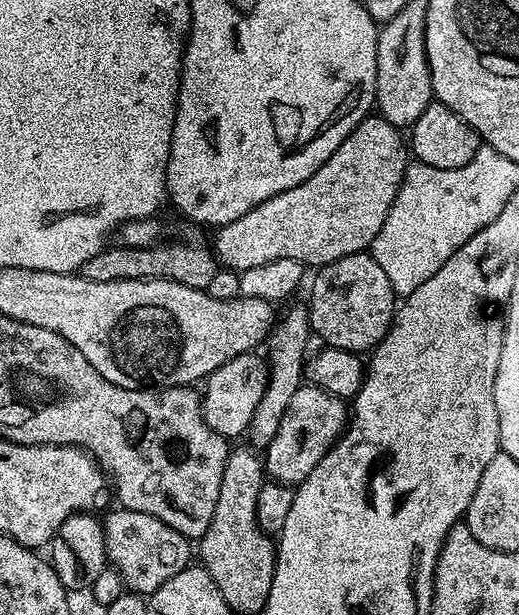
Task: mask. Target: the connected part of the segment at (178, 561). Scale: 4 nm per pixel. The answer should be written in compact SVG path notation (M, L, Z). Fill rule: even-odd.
M121 507L115 510L115 513L104 517L102 526L106 536L106 555L129 592L152 594L164 583L168 583L172 575L184 571L191 564L191 538L180 535L180 531L172 531L168 523L160 523L160 519L152 515L144 515L144 511Z

